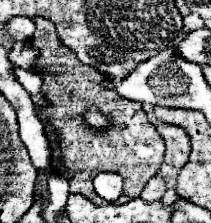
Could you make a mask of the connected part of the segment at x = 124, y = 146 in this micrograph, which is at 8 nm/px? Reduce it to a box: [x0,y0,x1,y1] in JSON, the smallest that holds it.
[30,18,164,204]

